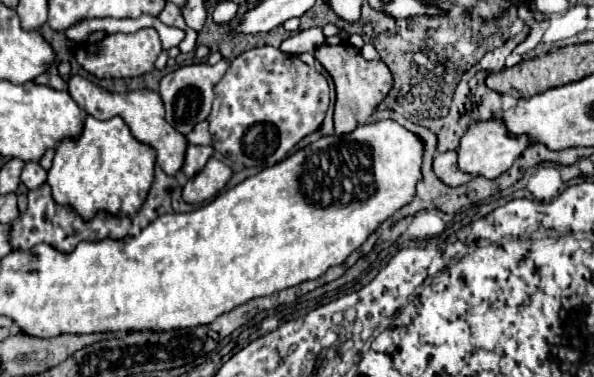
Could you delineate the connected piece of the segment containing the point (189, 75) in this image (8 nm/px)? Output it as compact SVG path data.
M222 59L216 65L208 65L208 63L184 65L184 67L172 71L172 73L164 75L162 81L160 81L160 97L166 105L166 121L184 135L190 133L196 123L204 121L210 115L210 109L212 109L212 99L214 99L212 89L222 79L228 65L230 65L230 61Z

